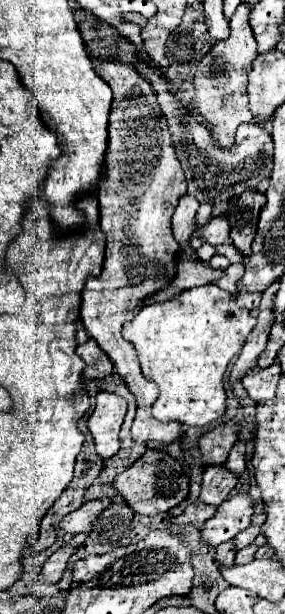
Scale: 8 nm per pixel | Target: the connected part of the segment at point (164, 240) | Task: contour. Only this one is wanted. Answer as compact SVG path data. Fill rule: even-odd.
M92 60L92 66L96 74L108 82L108 86L114 92L112 100L112 112L110 112L110 148L106 152L106 182L102 178L102 188L98 192L98 206L100 206L100 230L106 236L106 256L102 264L100 276L88 276L84 290L82 290L82 324L90 338L98 340L102 350L110 356L110 360L116 366L116 372L122 376L122 380L128 384L130 392L136 396L138 412L132 422L132 438L136 442L176 442L182 436L182 424L162 424L154 420L150 408L154 400L158 398L158 386L152 384L152 380L146 380L146 376L140 372L140 364L136 360L134 346L122 338L120 330L122 324L134 318L134 312L142 298L162 290L176 274L174 262L178 256L178 244L172 236L172 212L178 204L178 198L186 194L186 178L180 166L180 160L174 152L172 134L166 126L166 116L160 110L160 104L156 100L154 88L150 88L150 82L146 76L142 76L132 64L118 64L118 60Z

